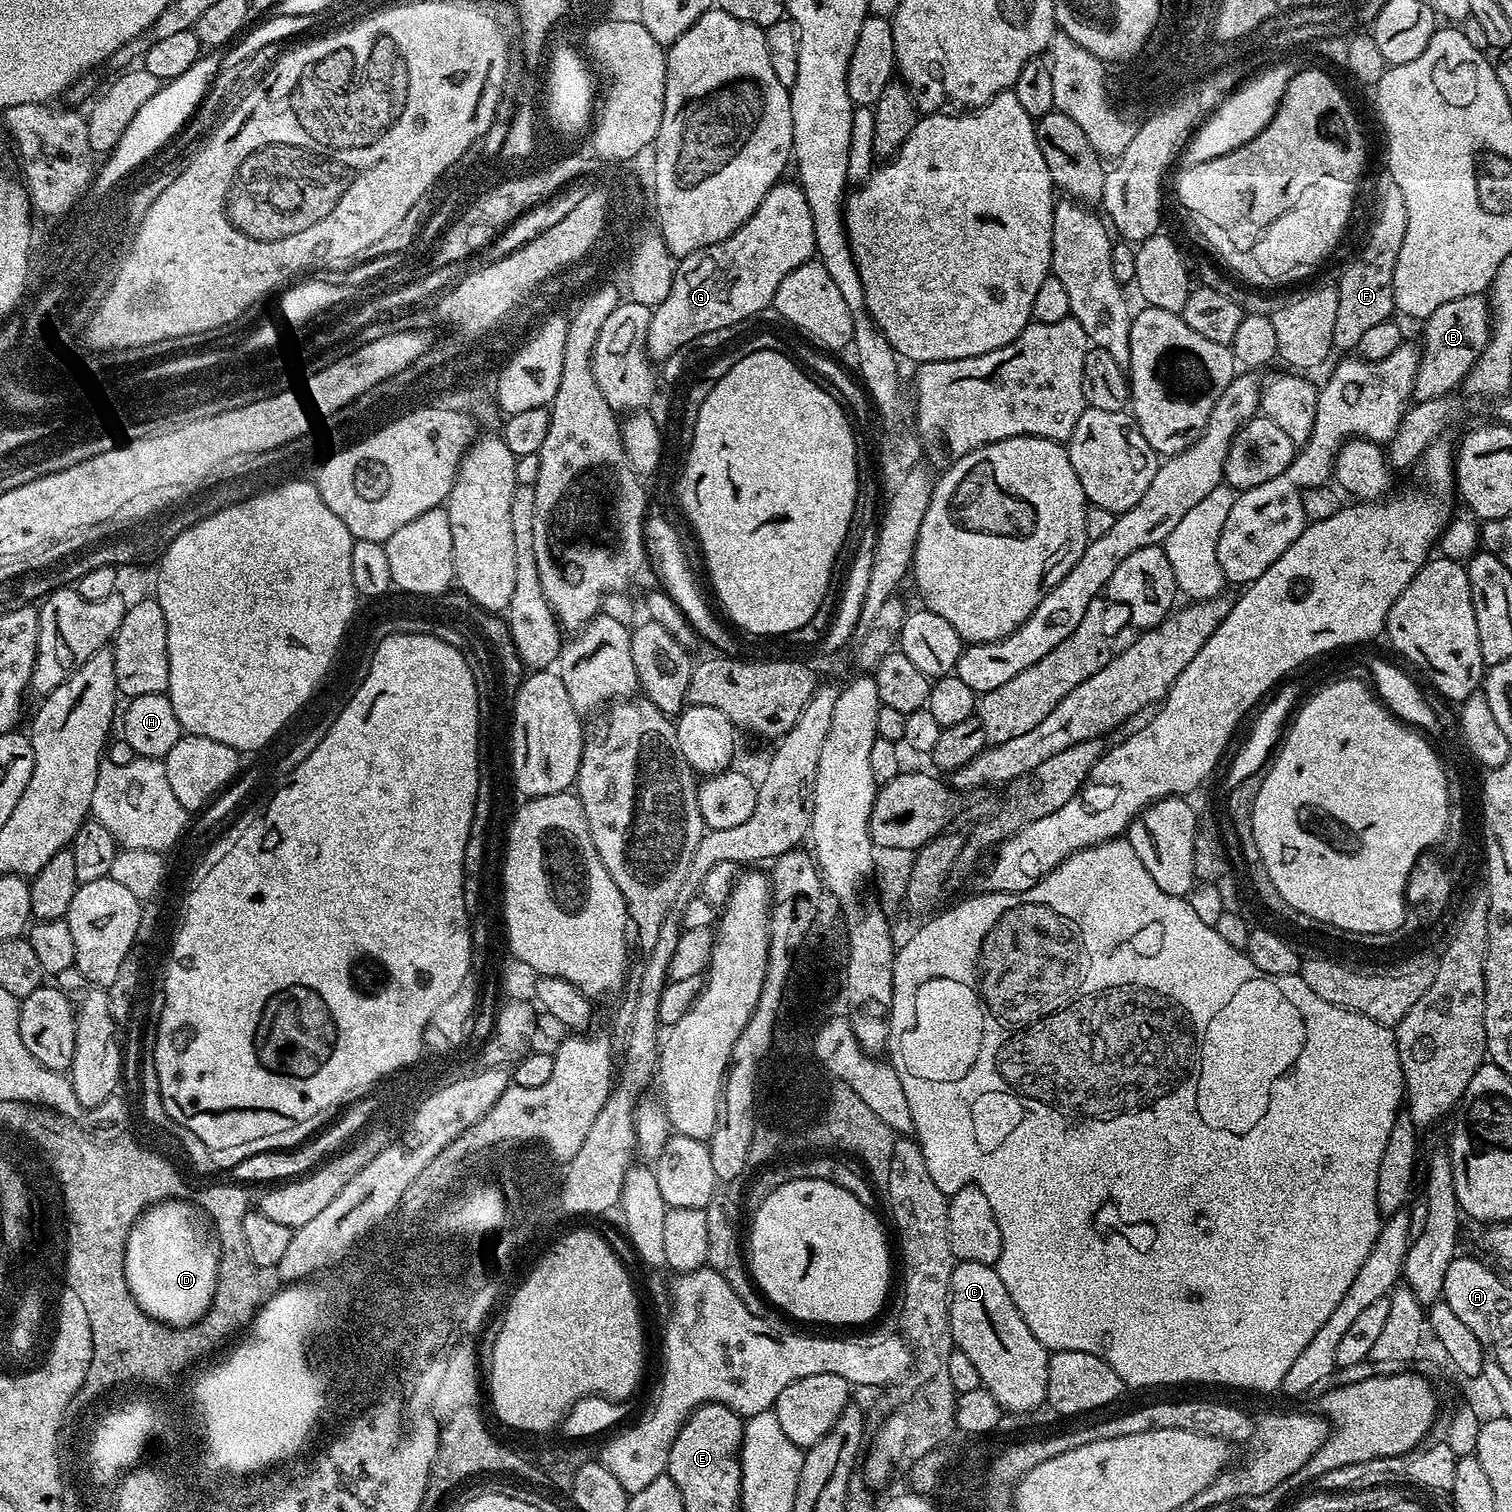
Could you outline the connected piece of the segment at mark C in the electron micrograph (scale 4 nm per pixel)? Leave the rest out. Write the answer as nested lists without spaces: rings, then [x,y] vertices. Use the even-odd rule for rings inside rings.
[[[959,1261],[948,1283],[948,1317],[953,1345],[976,1367],[980,1382],[1008,1412],[1032,1412],[1048,1398],[1048,1349],[1030,1334],[995,1267]]]

